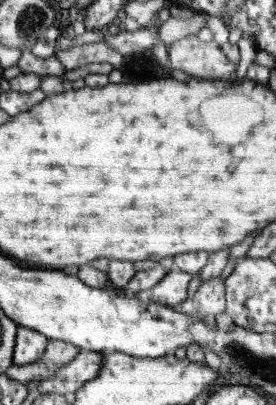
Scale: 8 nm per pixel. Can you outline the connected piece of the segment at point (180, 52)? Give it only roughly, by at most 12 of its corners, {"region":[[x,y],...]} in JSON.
{"region":[[192,33],[168,47],[171,68],[230,80],[237,68],[214,40]]}

